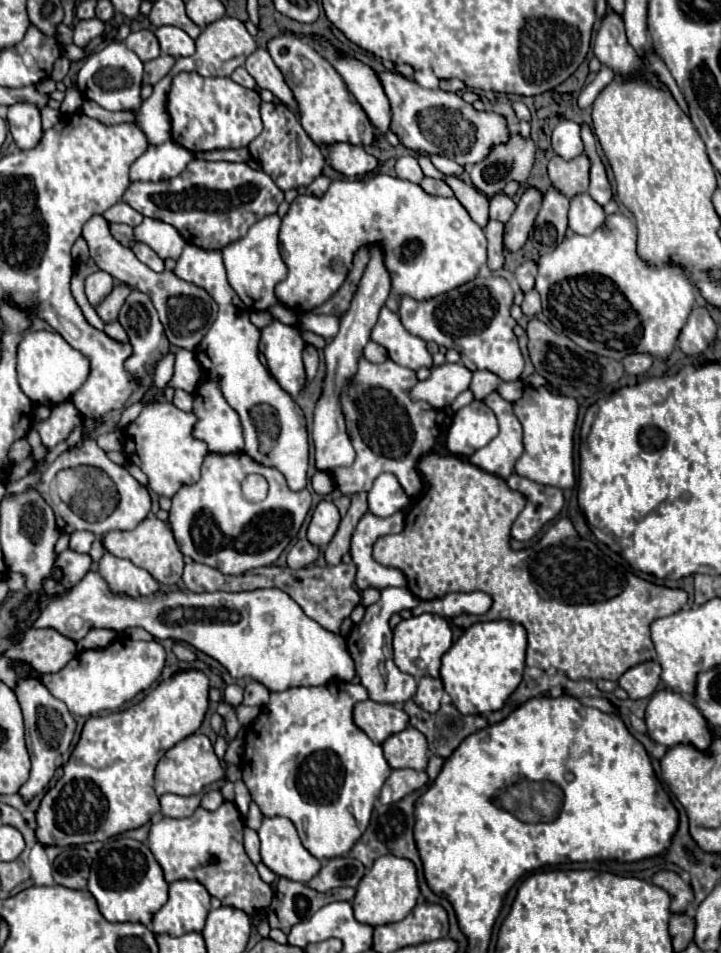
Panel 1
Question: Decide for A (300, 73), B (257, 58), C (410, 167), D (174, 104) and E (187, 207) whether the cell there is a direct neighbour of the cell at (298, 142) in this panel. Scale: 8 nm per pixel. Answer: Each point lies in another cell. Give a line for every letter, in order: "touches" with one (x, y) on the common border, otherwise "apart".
A: touches (306, 133)
B: touches (285, 104)
C: apart
D: touches (261, 123)
E: touches (273, 181)

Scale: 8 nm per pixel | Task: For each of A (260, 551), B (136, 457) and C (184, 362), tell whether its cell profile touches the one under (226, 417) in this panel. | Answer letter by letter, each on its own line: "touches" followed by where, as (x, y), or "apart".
A: touches (225, 453)
B: touches (194, 437)
C: touches (198, 385)

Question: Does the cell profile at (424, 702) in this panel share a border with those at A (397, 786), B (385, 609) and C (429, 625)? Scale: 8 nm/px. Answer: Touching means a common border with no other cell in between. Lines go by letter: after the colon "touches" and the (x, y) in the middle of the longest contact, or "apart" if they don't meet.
A: apart
B: touches (416, 688)
C: touches (428, 676)

